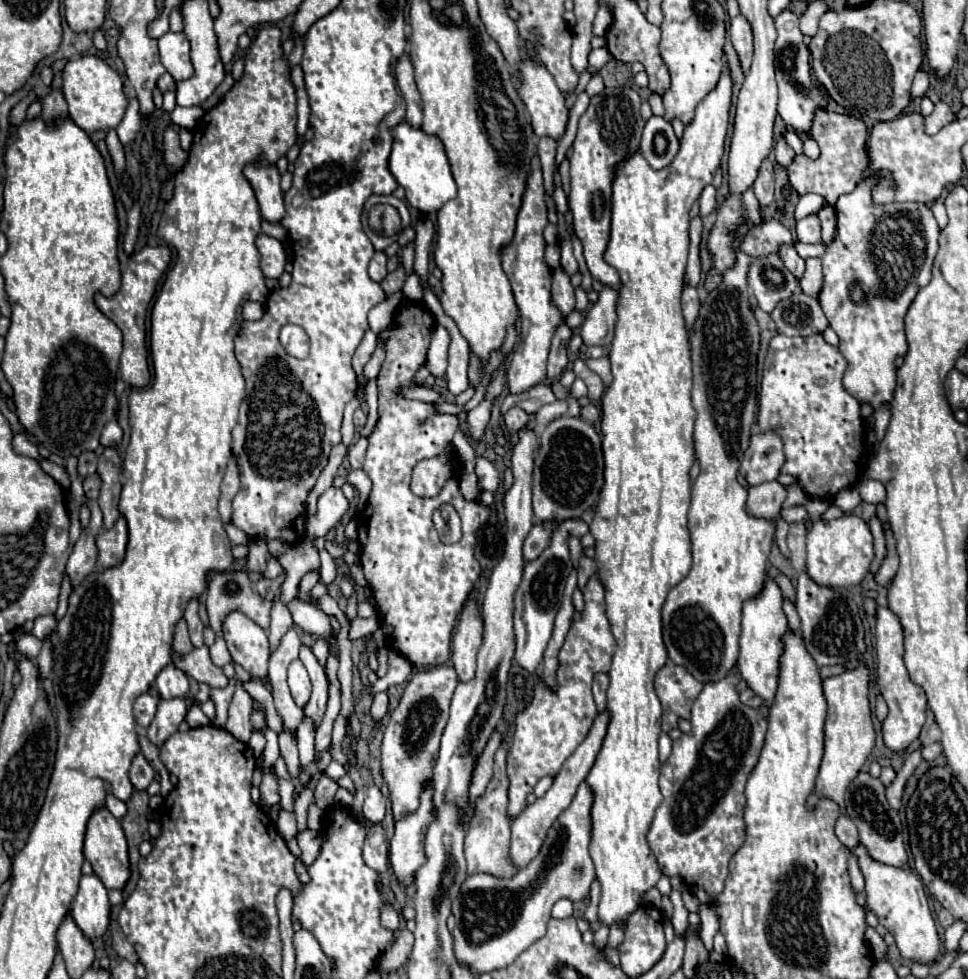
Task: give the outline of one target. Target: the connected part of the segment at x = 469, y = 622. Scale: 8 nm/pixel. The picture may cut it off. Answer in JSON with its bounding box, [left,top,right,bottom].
[452,598,484,682]

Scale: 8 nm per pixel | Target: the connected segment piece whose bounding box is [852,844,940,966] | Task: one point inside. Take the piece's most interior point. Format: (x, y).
(896, 895)

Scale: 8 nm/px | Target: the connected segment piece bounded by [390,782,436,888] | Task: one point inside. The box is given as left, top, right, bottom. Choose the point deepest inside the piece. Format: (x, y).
(407, 854)

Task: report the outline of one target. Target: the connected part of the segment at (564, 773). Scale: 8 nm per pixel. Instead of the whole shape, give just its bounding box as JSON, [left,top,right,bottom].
[510,712,606,868]

